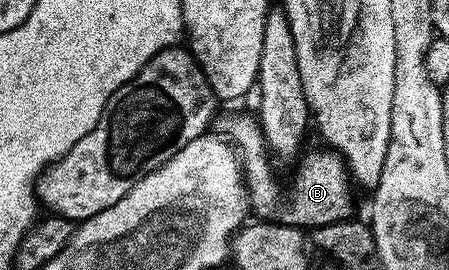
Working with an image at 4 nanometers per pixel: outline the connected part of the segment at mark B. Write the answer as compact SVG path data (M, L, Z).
M253 114L244 115L218 115L215 128L220 135L232 141L239 153L245 173L245 183L249 189L249 207L254 213L258 212L256 214L258 217L266 221L280 221L302 230L312 230L321 228L324 224L334 224L340 220L350 219L354 215L354 185L351 183L351 173L345 161L336 152L325 146L320 146L321 148L315 149L314 152L306 151L296 165L297 173L293 176L289 196L284 196L281 193L281 184L273 173L274 161L271 159L269 149L265 146L265 136L261 133L258 117Z

